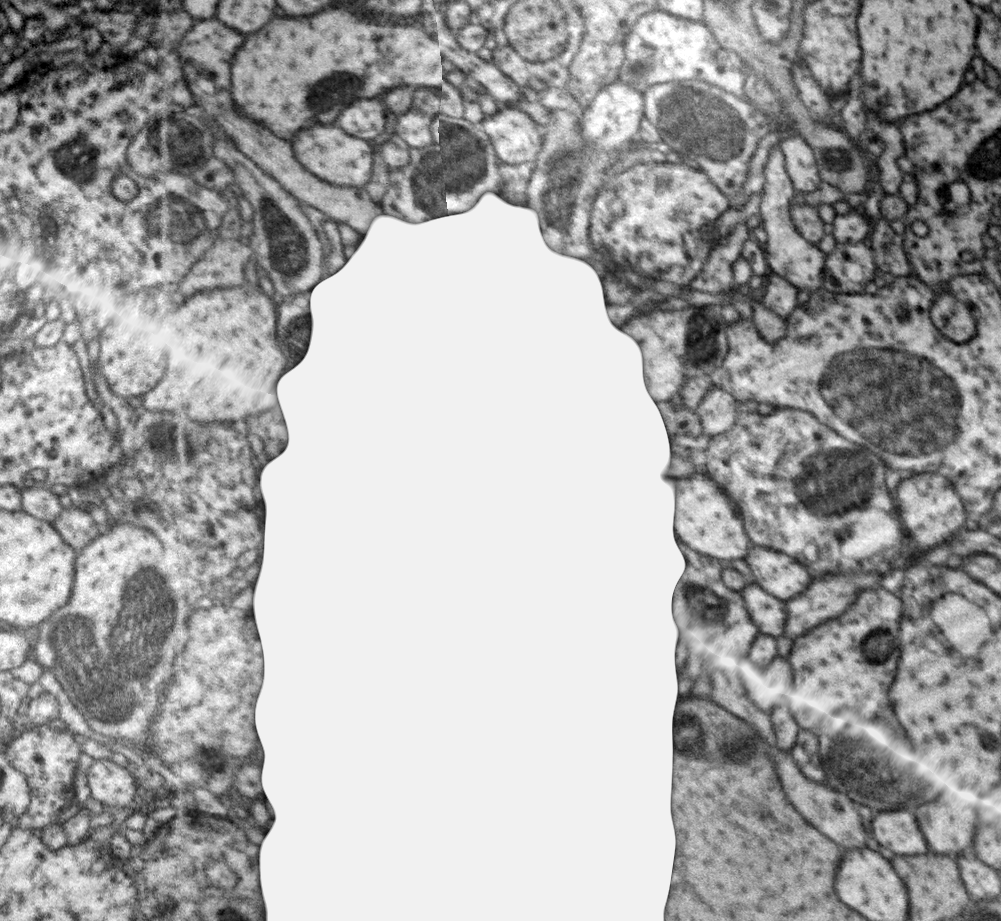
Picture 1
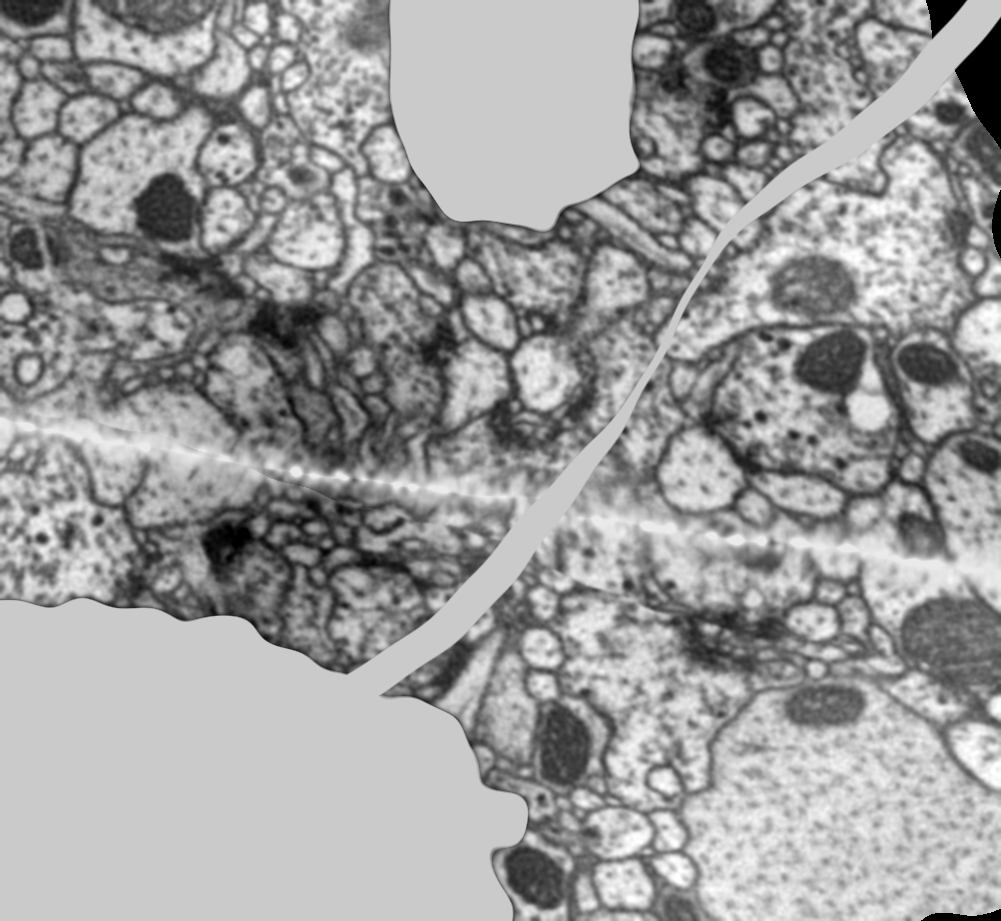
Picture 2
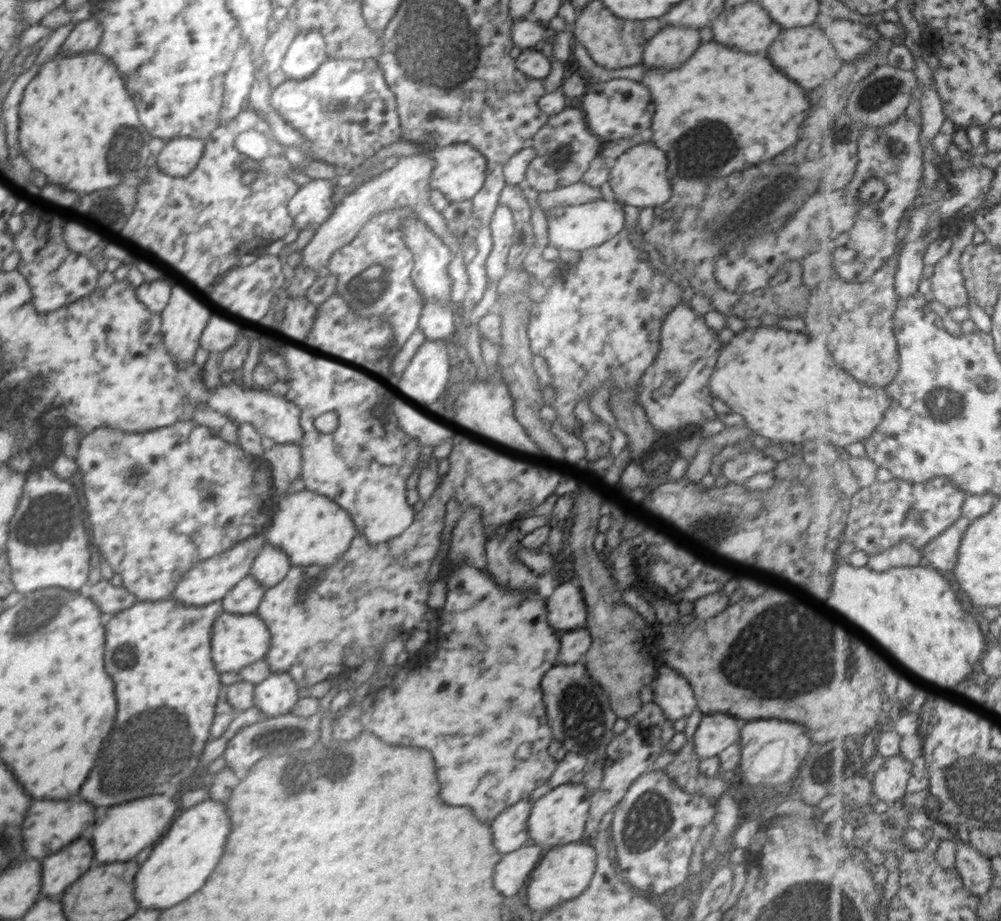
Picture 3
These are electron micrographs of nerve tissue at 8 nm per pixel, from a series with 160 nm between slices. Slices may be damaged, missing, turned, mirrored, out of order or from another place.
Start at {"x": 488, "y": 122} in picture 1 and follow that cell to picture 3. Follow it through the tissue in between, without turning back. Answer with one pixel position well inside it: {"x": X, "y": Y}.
{"x": 457, "y": 172}

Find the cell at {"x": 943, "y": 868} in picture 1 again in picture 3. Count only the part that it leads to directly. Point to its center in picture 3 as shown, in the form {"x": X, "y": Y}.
{"x": 103, "y": 897}

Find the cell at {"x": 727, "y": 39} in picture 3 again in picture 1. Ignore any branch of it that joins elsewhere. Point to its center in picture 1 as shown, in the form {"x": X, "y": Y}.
{"x": 247, "y": 7}

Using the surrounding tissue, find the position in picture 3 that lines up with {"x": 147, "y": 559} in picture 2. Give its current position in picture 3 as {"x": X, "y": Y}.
{"x": 871, "y": 453}

